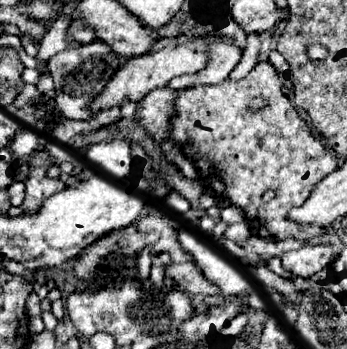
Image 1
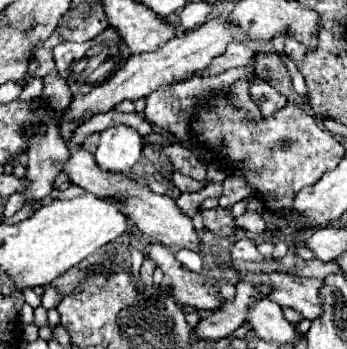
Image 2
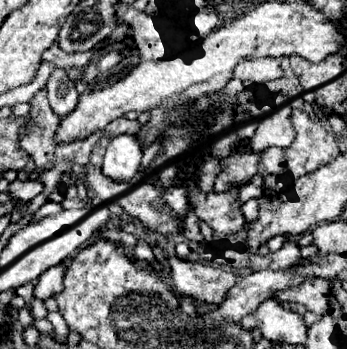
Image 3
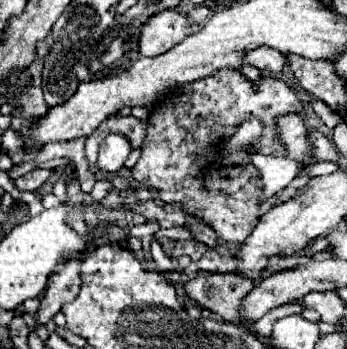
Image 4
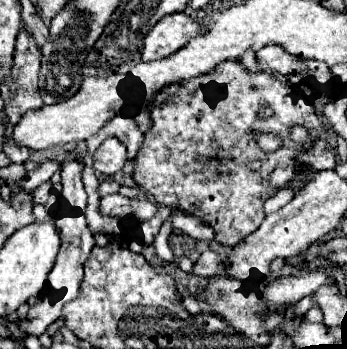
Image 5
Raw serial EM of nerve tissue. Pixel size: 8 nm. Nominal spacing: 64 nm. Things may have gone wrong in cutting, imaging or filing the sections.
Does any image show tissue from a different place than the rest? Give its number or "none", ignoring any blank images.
none

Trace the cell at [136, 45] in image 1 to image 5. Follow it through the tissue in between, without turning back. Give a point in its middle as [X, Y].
[169, 36]

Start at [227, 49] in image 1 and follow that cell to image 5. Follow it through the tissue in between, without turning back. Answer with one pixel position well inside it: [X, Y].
[272, 57]

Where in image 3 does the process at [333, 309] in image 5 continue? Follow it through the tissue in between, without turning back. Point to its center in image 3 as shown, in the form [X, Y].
[314, 295]

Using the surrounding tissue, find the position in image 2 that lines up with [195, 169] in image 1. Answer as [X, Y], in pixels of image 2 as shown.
[204, 157]

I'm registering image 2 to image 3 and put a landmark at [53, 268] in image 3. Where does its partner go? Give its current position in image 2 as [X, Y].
[59, 278]

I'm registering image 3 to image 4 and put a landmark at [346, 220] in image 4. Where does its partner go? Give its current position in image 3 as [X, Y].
[343, 214]

